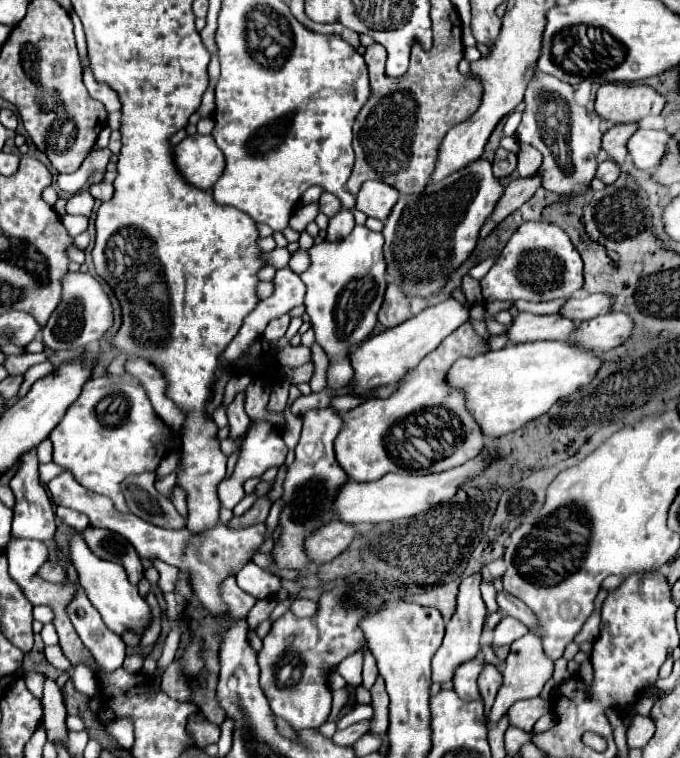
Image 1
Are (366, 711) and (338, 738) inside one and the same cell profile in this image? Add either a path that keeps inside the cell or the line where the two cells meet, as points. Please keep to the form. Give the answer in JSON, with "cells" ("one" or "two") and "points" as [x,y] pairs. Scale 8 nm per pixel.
{"cells":"two","points":[[338,729],[345,729],[347,726],[355,724],[355,722],[360,722],[364,719],[372,719]]}

